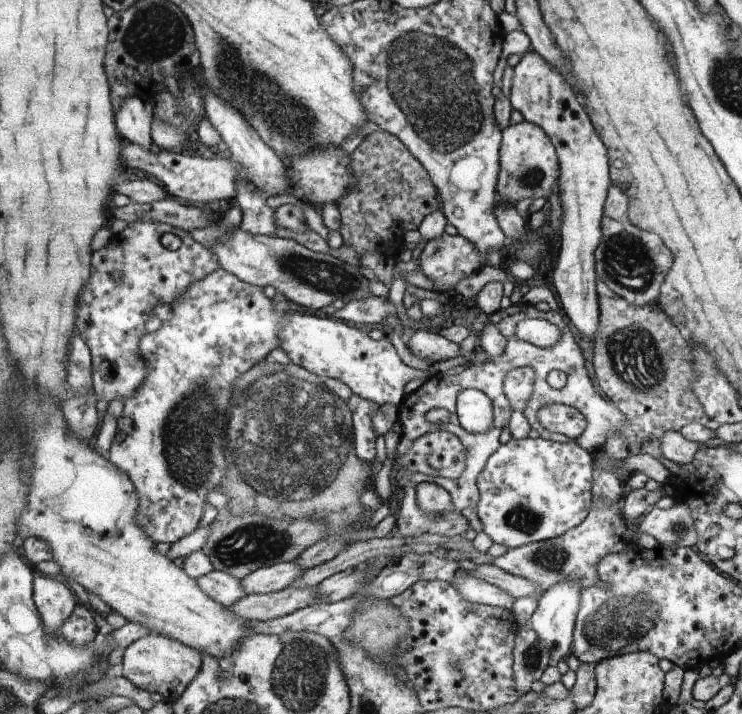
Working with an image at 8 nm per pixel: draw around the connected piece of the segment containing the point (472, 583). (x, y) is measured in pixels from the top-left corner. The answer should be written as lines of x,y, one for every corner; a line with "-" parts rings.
463,569
457,570
451,584
468,601
482,605
496,606
505,611
511,610
517,599
511,593
504,591
497,585
491,584
485,579
475,577
473,573
468,573

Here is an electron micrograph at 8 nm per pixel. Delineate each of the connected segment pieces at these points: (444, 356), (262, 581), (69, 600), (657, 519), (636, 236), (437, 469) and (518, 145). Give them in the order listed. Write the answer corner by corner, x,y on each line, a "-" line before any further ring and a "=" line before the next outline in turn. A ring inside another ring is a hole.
418,329
412,333
408,340
408,350
419,358
429,358
432,362
441,362
458,356
457,343
437,332
=
298,562
279,563
256,570
242,579
242,583
247,595
268,595
293,586
306,570
=
51,576
34,578
34,597
42,612
47,632
57,634
79,603
69,587
67,583
=
677,503
668,509
657,507
641,518
637,532
631,532
631,543
635,544
640,534
650,534
665,549
691,547
698,544
697,522
689,503
=
605,215
602,220
603,242
596,251
596,272
598,278
636,307
656,304
662,294
663,280
667,270
673,266
673,252
665,242
651,232
643,232
633,226
629,218
615,220
=
443,428
416,440
405,456
394,458
393,468
405,467
412,473
458,480
466,469
468,454
461,439
=
527,120
509,125
502,131
500,148
501,170
498,178
498,202
516,204
521,198
545,198
554,193
560,177
560,162
556,144
544,128

